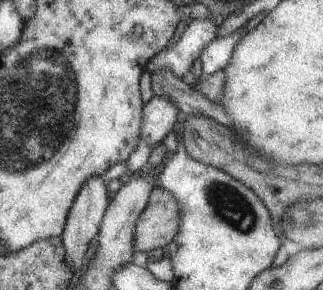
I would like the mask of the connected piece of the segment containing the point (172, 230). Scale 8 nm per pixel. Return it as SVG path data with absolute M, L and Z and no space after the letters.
M159 185L153 189L148 207L135 228L135 250L151 252L165 248L174 238L180 223L180 208L174 196Z

